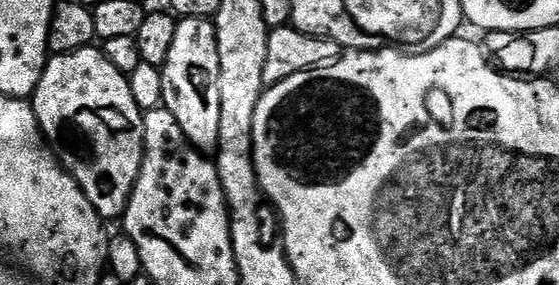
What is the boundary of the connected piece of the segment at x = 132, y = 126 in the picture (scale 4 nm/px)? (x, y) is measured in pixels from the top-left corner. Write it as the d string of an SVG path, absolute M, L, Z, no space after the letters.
M85 46L70 54L54 54L45 64L45 71L31 96L31 105L46 143L61 167L79 184L91 200L95 212L103 220L120 219L125 213L131 192L141 171L145 151L143 112L131 96L128 77L107 60L104 49Z

